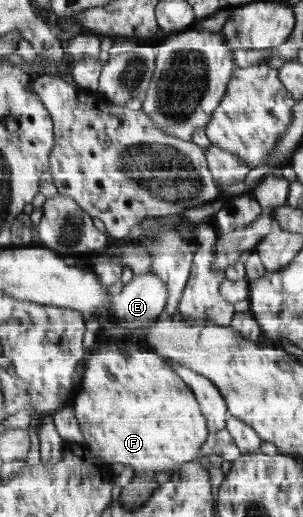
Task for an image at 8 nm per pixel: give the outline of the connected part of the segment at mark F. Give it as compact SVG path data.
M105 343L98 354L91 355L71 403L90 450L109 465L130 466L138 475L177 471L183 464L197 459L201 446L209 438L208 419L193 390L183 382L169 360L155 352L144 352L137 344L125 347L121 343Z

